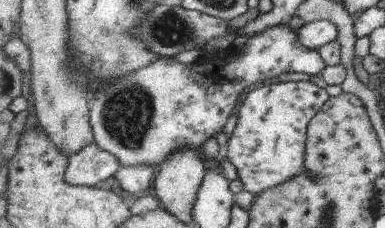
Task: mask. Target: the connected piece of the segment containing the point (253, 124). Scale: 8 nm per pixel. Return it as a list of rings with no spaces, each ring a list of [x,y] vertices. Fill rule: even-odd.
[[[302,78],[262,86],[247,94],[233,135],[224,148],[226,158],[236,168],[244,190],[253,196],[263,195],[304,172],[312,120],[323,111],[330,99],[324,88]]]

